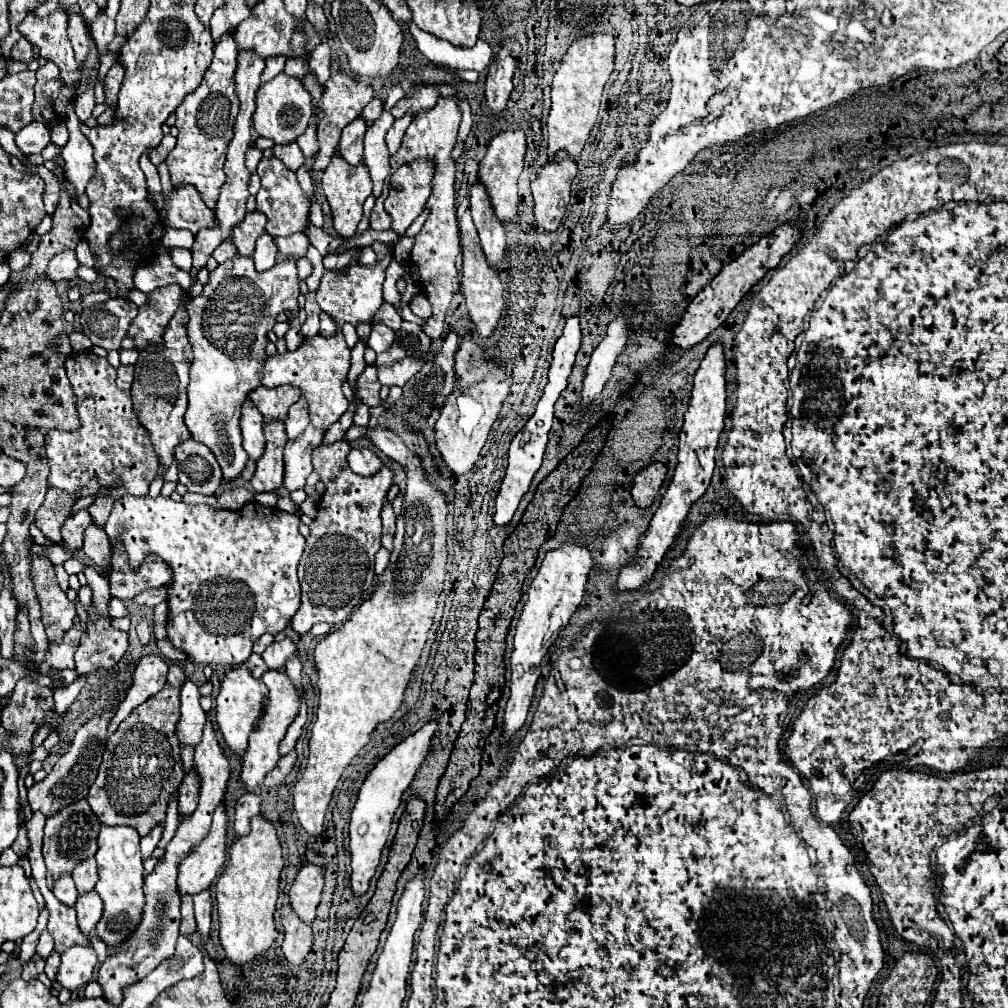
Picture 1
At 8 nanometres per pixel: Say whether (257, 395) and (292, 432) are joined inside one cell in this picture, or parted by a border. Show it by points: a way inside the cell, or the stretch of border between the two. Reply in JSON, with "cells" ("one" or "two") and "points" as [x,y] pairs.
{"cells":"two","points":[[283,422],[287,419],[289,408],[293,404],[295,404],[295,402],[297,402],[297,400],[299,400],[299,398],[301,397]]}

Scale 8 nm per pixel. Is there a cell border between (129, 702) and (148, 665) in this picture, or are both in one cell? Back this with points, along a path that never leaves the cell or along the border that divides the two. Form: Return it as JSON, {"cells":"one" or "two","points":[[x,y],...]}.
{"cells":"one","points":[[142,684]]}

